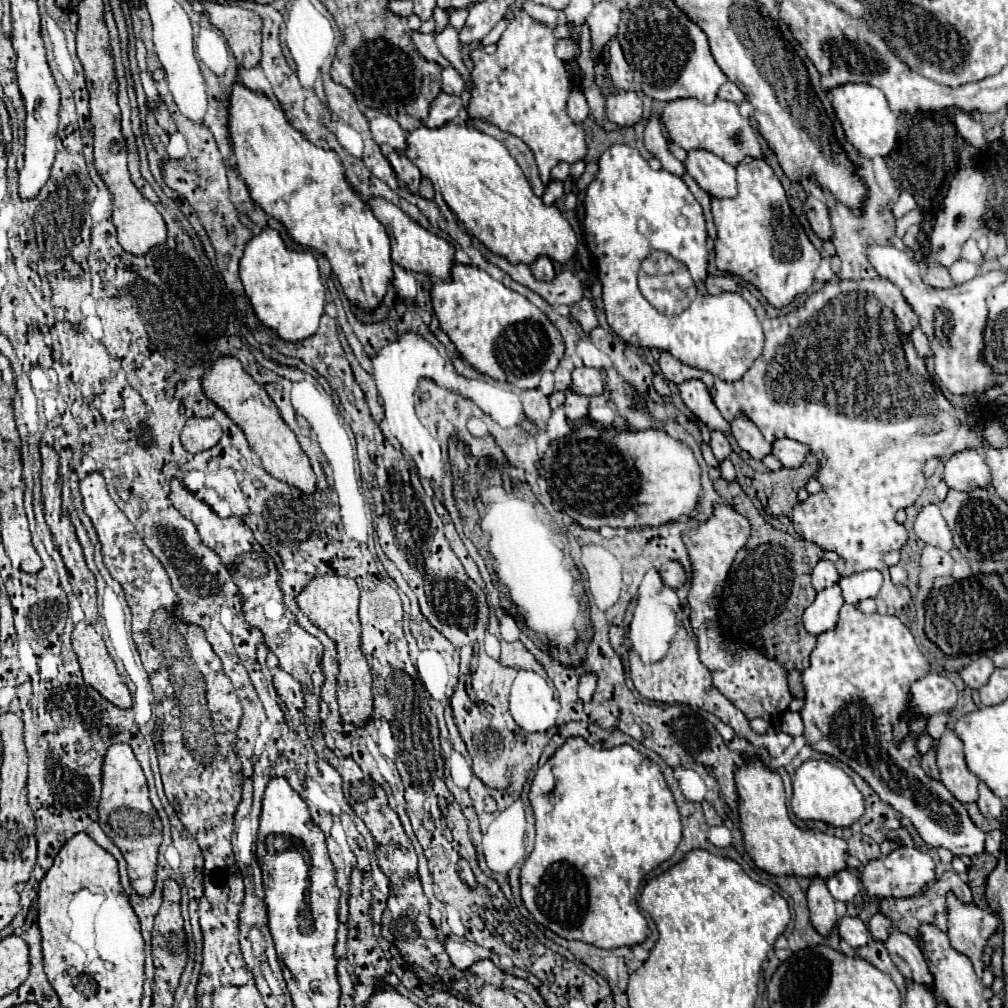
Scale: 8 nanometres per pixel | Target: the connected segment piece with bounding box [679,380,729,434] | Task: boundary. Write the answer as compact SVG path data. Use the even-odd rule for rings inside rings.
M687 380L679 386L679 390L681 390L681 398L687 404L687 408L697 418L701 418L711 430L719 428L723 434L729 432L729 422L717 410L717 406L709 394L709 388L701 380Z

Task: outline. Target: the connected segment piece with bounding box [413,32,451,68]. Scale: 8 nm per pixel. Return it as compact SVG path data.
M413 32L413 42L419 48L419 52L423 52L423 56L427 56L427 60L435 60L437 64L441 64L443 68L451 66L443 54L439 52L437 44L435 44L435 36L433 34L421 34L421 32Z

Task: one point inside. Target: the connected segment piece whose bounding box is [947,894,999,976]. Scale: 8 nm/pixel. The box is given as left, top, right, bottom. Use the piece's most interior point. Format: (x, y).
(970, 926)

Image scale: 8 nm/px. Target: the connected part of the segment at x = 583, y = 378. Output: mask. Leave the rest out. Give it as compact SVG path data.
M581 366L573 372L573 390L585 396L597 396L603 394L605 390L605 382L603 382L603 374L597 368L587 368Z

